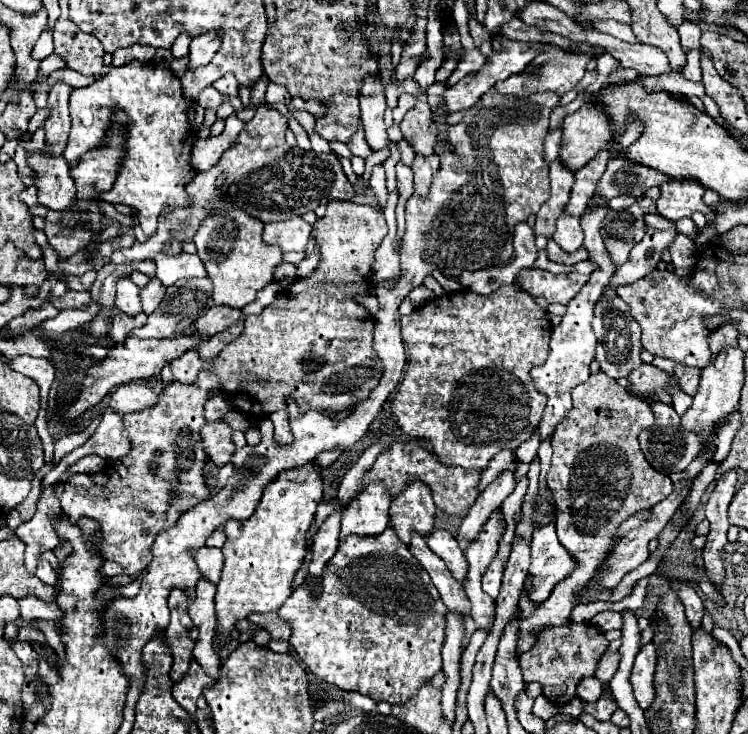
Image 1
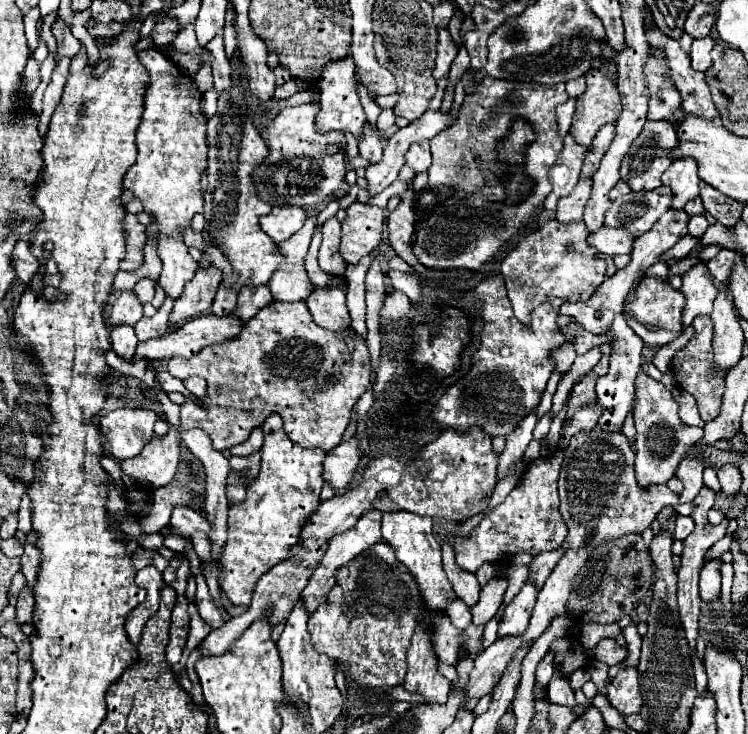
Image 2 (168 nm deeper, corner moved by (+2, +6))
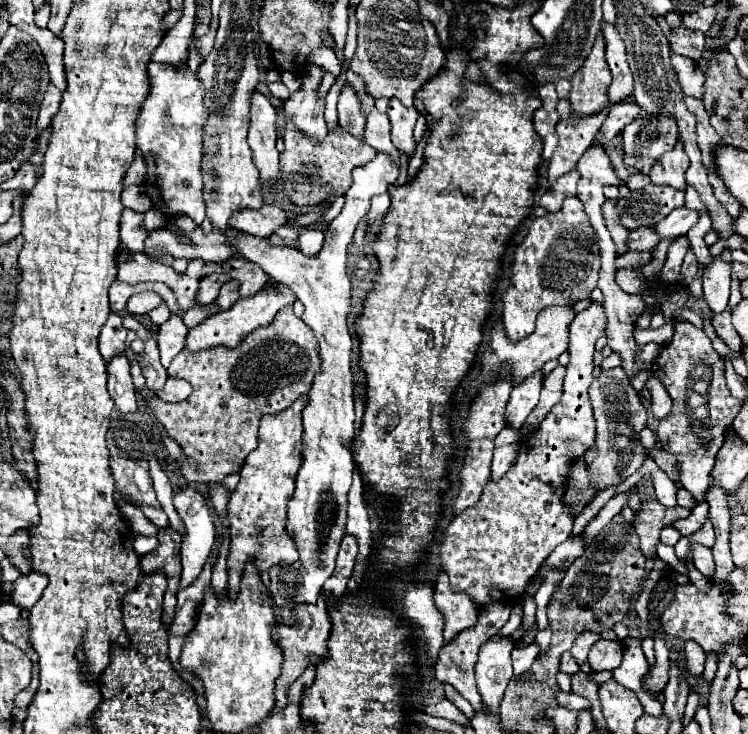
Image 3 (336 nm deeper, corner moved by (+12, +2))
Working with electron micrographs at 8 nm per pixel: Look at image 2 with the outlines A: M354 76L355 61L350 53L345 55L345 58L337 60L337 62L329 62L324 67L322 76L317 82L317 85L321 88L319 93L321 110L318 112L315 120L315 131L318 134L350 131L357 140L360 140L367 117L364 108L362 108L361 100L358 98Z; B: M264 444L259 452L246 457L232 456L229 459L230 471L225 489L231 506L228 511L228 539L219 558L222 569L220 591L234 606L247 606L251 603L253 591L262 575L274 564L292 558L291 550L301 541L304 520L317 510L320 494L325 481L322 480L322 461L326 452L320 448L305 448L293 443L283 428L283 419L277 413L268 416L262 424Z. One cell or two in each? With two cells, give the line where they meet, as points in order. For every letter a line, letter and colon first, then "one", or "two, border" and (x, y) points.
A: one
B: two, border (259, 451), (260, 463), (256, 476), (245, 489), (243, 499), (231, 504)

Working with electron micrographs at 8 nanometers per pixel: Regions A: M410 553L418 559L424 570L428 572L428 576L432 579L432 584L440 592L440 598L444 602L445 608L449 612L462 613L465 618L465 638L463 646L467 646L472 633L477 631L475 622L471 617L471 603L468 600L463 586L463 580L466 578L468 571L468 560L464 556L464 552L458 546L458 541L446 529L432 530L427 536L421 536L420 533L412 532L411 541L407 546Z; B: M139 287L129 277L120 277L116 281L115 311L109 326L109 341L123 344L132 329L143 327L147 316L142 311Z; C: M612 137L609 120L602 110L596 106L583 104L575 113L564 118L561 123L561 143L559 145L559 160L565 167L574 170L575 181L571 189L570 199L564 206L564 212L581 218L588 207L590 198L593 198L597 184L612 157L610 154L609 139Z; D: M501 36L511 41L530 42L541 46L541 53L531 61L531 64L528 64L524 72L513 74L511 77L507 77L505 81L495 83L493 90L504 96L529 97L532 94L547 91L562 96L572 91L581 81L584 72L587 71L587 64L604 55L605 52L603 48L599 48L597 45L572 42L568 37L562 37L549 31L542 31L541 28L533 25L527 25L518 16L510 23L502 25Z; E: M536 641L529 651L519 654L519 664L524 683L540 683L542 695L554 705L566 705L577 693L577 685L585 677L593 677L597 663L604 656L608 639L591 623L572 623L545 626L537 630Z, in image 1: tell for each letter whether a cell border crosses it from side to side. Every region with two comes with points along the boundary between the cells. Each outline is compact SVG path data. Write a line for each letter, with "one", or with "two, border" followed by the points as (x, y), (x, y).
A: two, border (424, 536), (423, 539), (427, 546), (445, 564), (448, 571), (462, 583)
B: two, border (115, 311), (126, 312), (129, 315), (141, 312)
C: two, border (606, 146), (590, 160), (575, 172)
D: two, border (573, 42), (568, 48), (549, 42), (538, 43)
E: one

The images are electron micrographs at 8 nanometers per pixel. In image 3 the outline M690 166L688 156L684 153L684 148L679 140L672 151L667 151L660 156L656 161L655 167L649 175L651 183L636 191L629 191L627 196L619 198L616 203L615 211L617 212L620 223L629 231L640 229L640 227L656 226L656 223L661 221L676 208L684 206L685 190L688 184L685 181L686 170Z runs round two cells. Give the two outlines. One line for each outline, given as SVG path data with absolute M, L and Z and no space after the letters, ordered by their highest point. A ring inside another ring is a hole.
M679 140L672 151L667 151L656 161L649 175L651 183L656 186L667 186L685 191L688 184L685 181L686 170L690 166L688 156Z
M650 183L642 189L629 191L627 196L616 203L620 223L629 231L640 227L656 226L676 208L684 206L685 191Z

